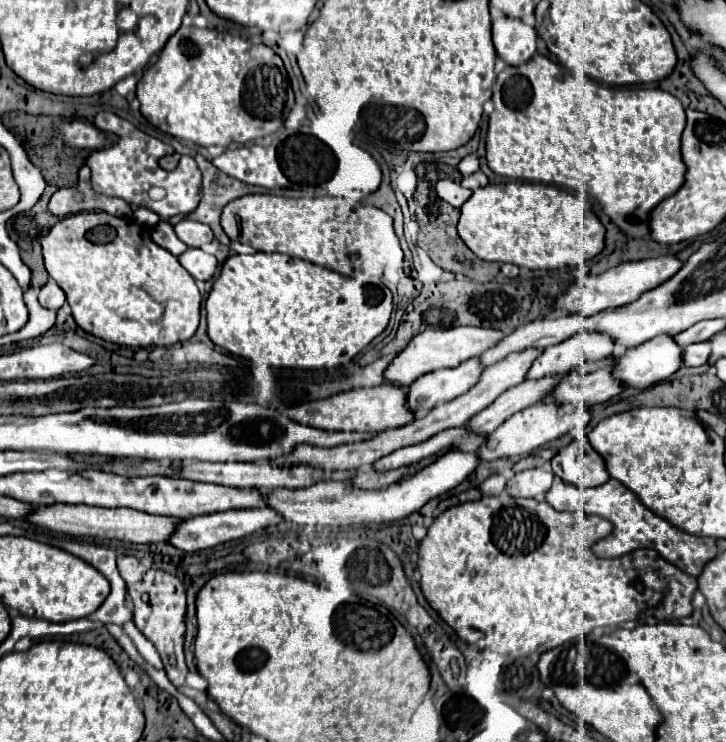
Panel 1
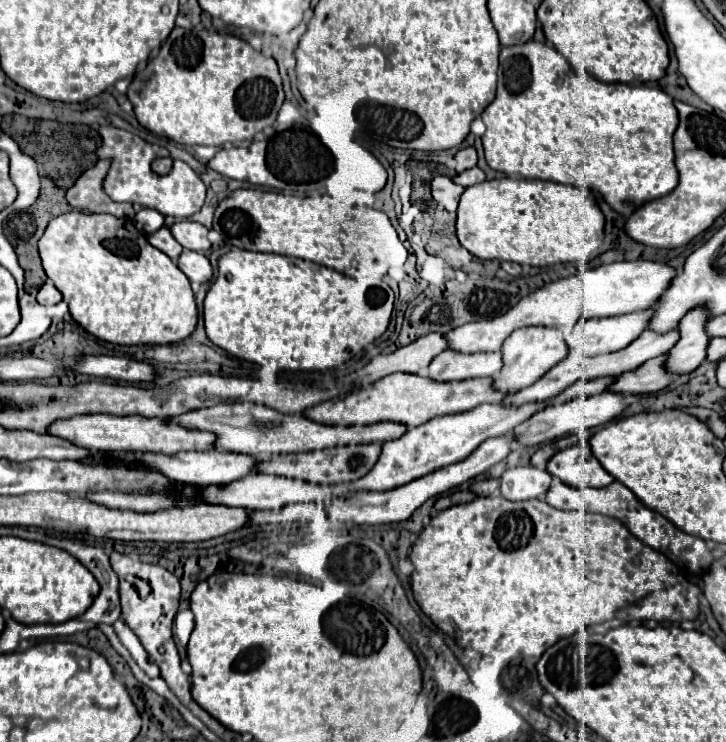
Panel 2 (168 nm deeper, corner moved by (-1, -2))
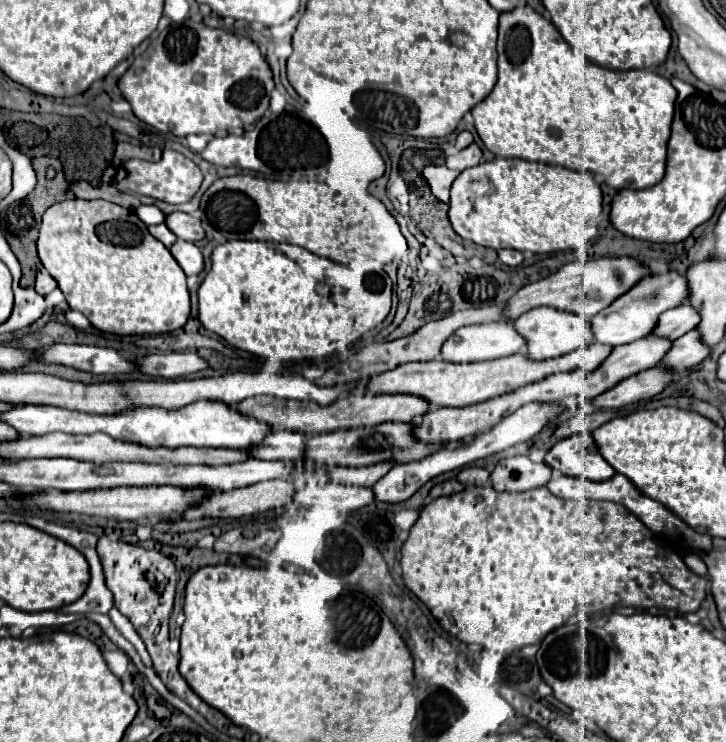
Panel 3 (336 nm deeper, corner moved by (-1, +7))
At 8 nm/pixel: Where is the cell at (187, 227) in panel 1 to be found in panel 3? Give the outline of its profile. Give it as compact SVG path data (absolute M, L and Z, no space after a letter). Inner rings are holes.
M182 211L170 213L170 215L166 217L166 225L168 225L168 229L170 229L174 235L178 235L178 237L184 239L184 241L196 243L196 241L202 241L202 239L206 237L206 233L204 233L204 229L202 229L202 221L200 221L200 219L194 219L194 217L188 215L188 213L182 213Z

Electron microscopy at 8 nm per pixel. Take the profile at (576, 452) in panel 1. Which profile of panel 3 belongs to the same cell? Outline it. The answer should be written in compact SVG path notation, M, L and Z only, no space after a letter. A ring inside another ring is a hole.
M576 433L558 441L544 457L544 461L564 475L584 477L590 481L606 481L616 471L598 453L590 433Z

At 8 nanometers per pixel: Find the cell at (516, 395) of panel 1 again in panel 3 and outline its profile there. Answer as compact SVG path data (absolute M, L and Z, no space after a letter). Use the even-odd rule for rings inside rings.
M680 303L680 307L668 309L664 311L664 315L660 315L660 323L656 323L656 331L652 331L652 335L664 335L666 339L674 341L680 335L692 331L698 325L698 321L698 313L692 307L688 307L688 303Z

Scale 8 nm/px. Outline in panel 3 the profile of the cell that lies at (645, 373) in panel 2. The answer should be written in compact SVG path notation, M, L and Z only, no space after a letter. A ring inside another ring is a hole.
M692 329L690 333L672 341L672 351L668 351L668 355L658 365L666 367L670 371L682 371L682 369L688 369L688 367L694 367L696 363L700 363L708 353L710 353L710 347L706 347L700 341L698 331Z

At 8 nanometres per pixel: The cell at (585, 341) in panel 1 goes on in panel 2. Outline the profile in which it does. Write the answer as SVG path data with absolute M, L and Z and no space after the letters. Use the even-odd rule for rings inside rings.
M648 308L612 318L580 320L566 336L566 344L580 346L584 352L588 352L588 356L616 352L634 342L646 330L652 316L654 310Z

